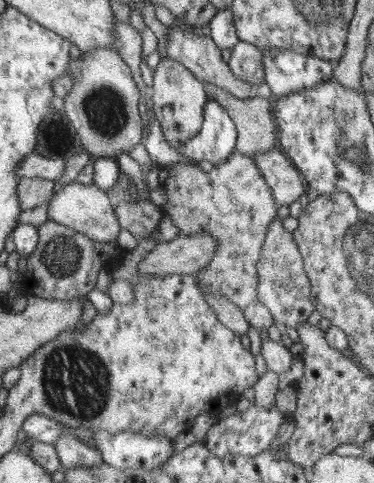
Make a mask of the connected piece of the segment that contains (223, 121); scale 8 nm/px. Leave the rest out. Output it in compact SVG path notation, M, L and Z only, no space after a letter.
M215 100L207 102L203 118L199 133L186 139L177 151L182 156L209 167L222 163L236 150L238 130L226 107Z

